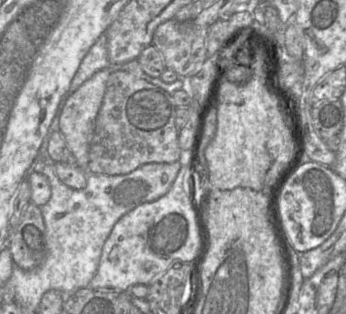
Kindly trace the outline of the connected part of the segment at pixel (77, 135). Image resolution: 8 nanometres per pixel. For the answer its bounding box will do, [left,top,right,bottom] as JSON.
[59,69,111,170]

